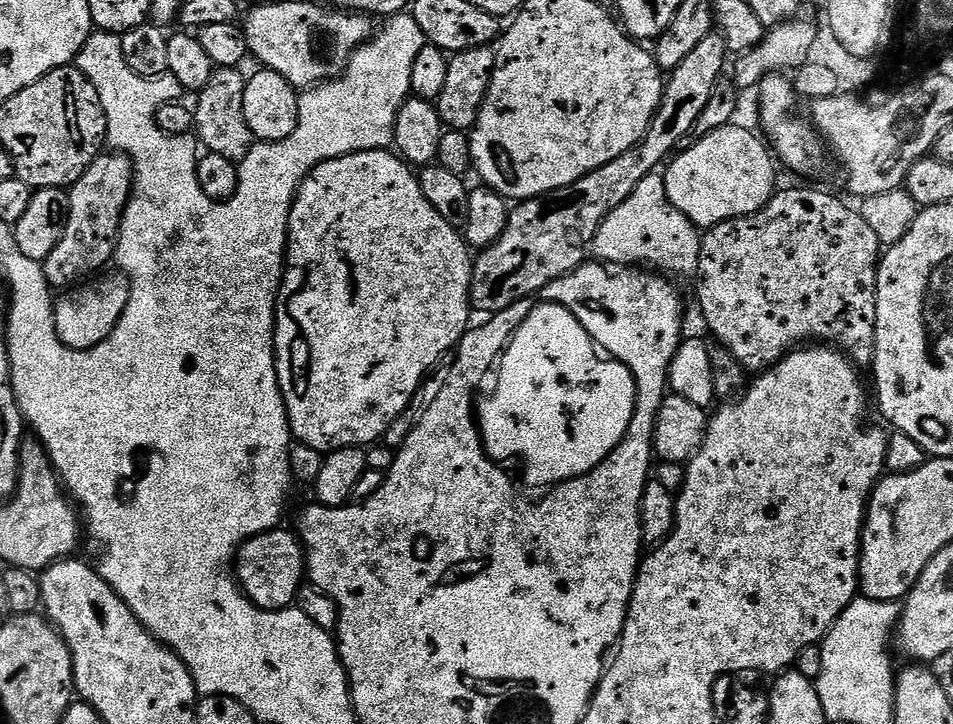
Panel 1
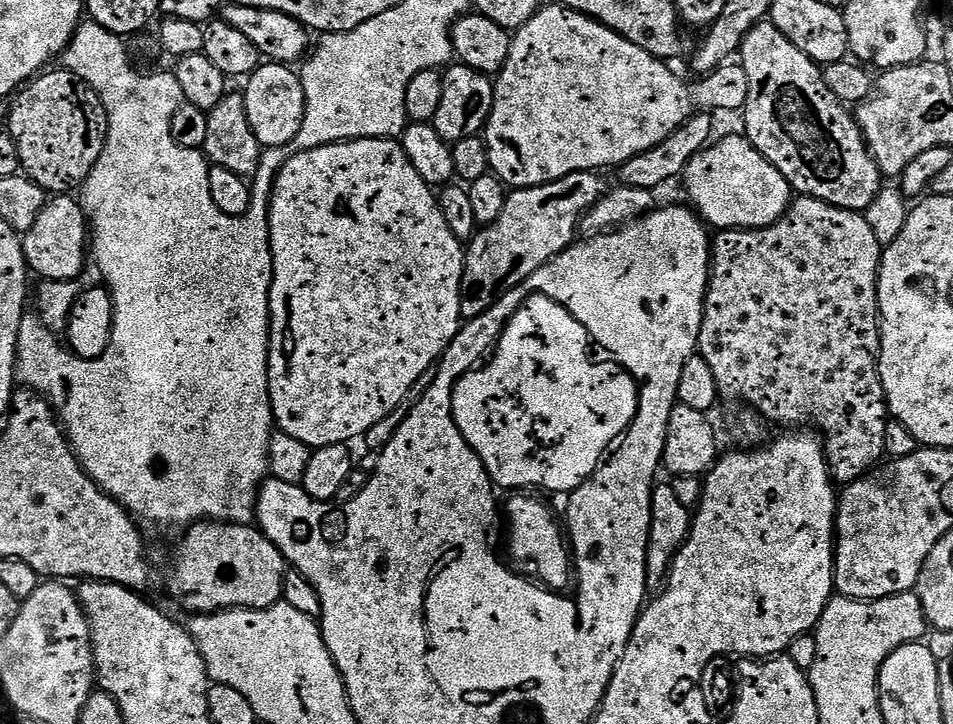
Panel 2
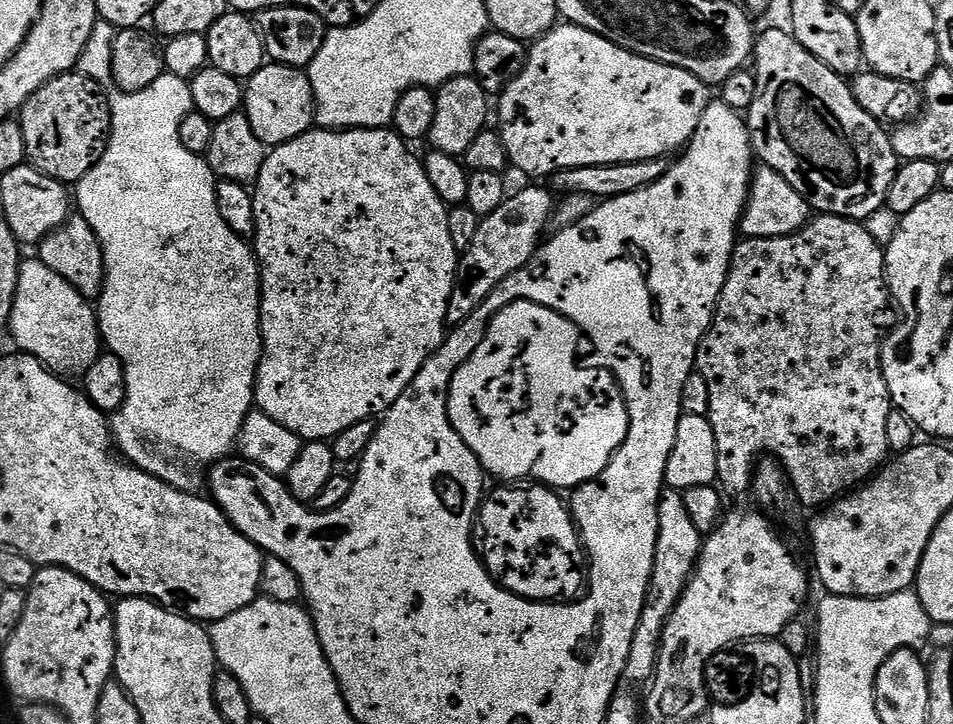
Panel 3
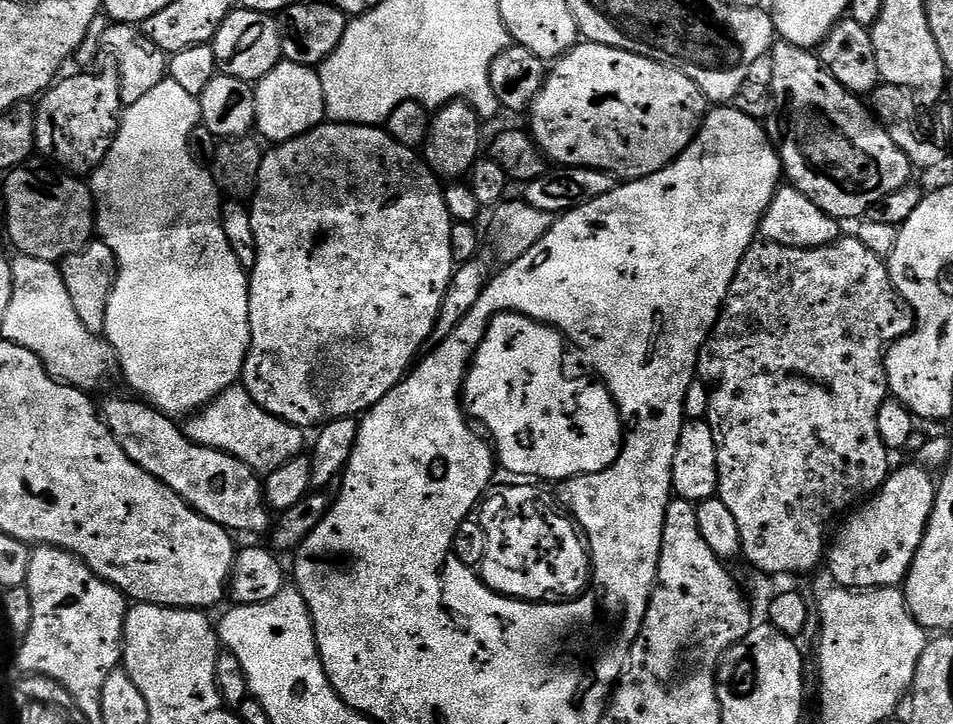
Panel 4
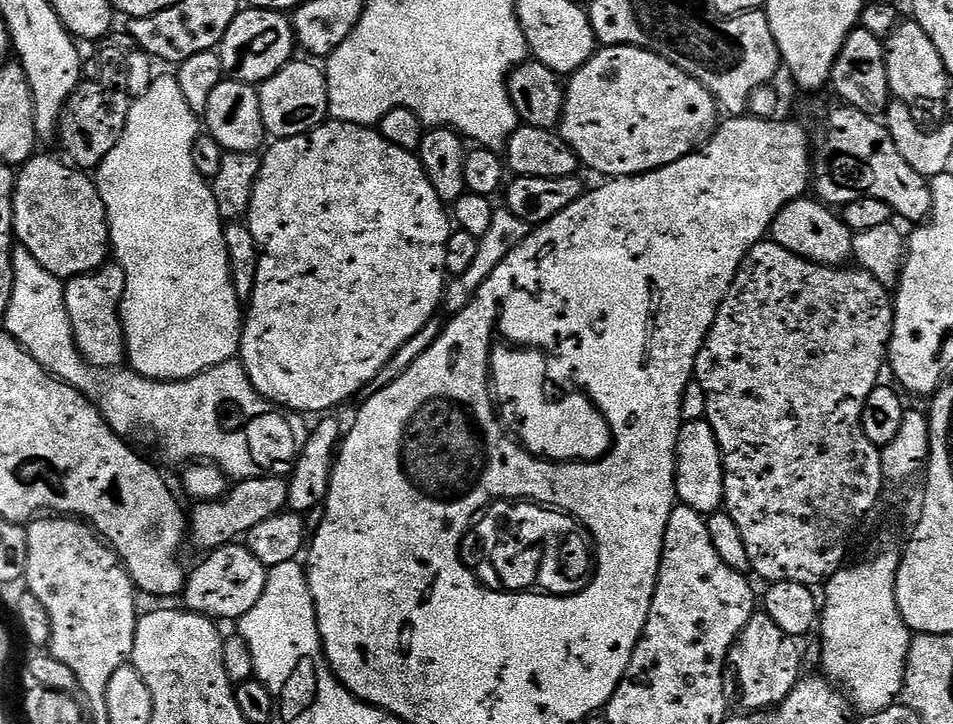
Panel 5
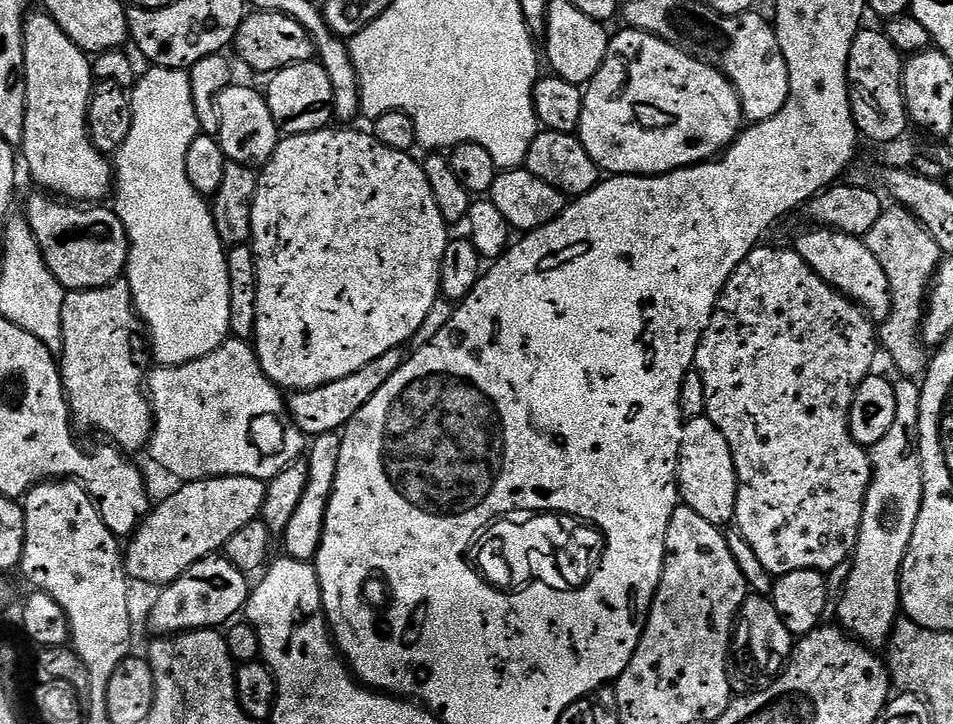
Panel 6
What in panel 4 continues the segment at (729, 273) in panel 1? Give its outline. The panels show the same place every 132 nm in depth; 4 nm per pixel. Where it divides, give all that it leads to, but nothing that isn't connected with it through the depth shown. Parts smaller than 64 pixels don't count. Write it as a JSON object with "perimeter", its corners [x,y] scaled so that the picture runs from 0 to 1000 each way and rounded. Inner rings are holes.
{"perimeter":[[[893,323],[882,325],[880,331],[876,331],[873,337],[868,337],[861,343],[830,343],[829,340],[821,340],[820,337],[809,334],[794,334],[787,340],[787,345],[779,356],[779,362],[774,367],[774,378],[770,378],[770,390],[760,413],[760,424],[756,427],[756,436],[751,442],[750,450],[747,452],[747,460],[743,463],[743,471],[739,474],[735,485],[732,519],[733,523],[743,532],[743,540],[745,541],[745,561],[743,562],[741,579],[745,594],[749,599],[749,616],[753,622],[753,688],[758,693],[762,693],[762,699],[766,703],[766,710],[770,710],[770,715],[774,720],[776,761],[780,772],[785,772],[795,789],[803,790],[806,796],[831,796],[834,790],[852,790],[859,779],[861,783],[863,775],[867,768],[867,746],[865,751],[865,739],[868,738],[869,728],[873,724],[873,717],[881,711],[881,714],[885,714],[895,699],[901,698],[908,688],[918,682],[928,670],[929,663],[932,662],[934,651],[932,630],[934,630],[934,620],[925,610],[925,599],[921,599],[921,566],[925,566],[928,554],[933,551],[934,547],[932,540],[932,518],[928,510],[928,493],[933,479],[939,475],[941,470],[945,470],[948,464],[953,463],[960,450],[961,435],[959,434],[959,428],[945,412],[943,403],[940,402],[936,381],[932,377],[932,366],[929,355],[917,351],[917,345],[911,344],[910,340],[905,340],[905,334],[900,334],[898,327]]]}

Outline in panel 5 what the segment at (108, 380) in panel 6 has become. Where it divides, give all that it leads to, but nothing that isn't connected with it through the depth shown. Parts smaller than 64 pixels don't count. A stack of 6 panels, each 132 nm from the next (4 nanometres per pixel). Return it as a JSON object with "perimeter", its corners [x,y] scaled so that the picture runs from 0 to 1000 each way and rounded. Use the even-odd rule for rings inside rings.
{"perimeter":[[[121,362],[108,365],[103,373],[68,391],[69,434],[73,439],[80,481],[94,503],[104,508],[121,511],[131,501],[130,452],[126,443],[126,413],[131,401],[130,369]]]}

